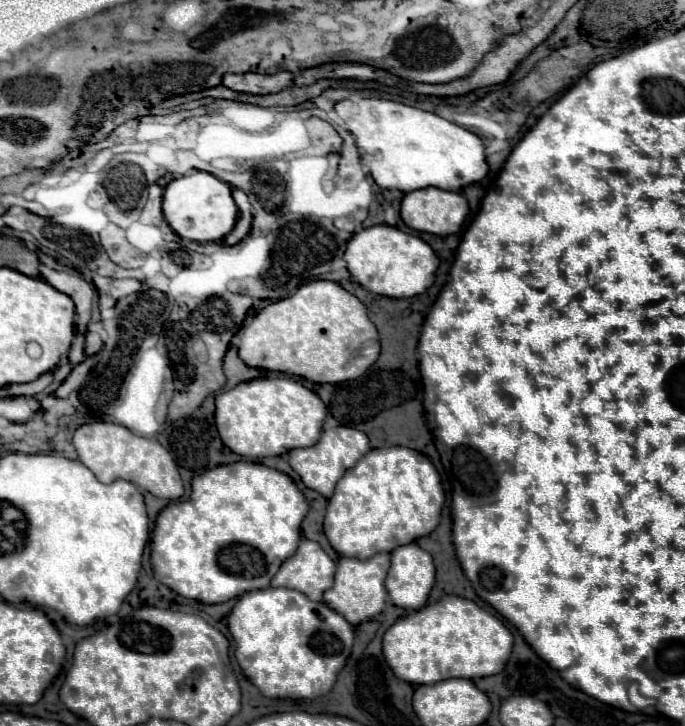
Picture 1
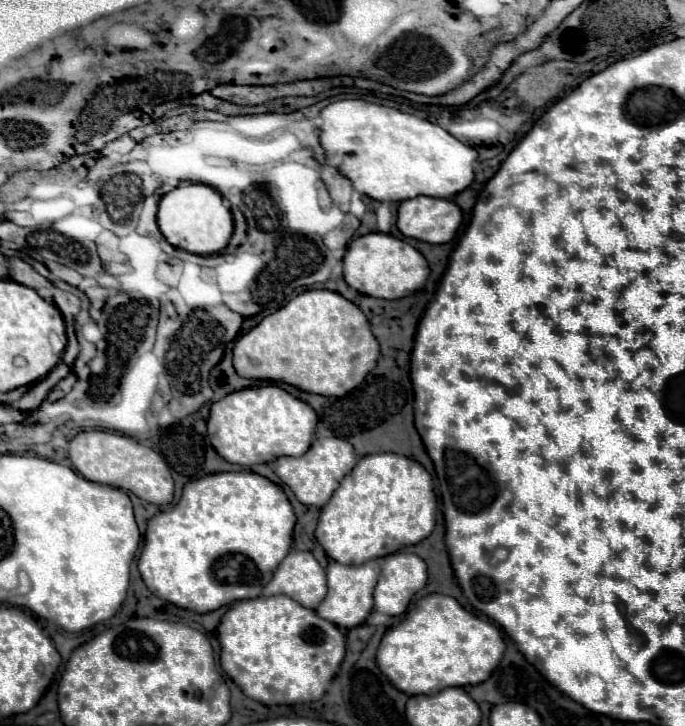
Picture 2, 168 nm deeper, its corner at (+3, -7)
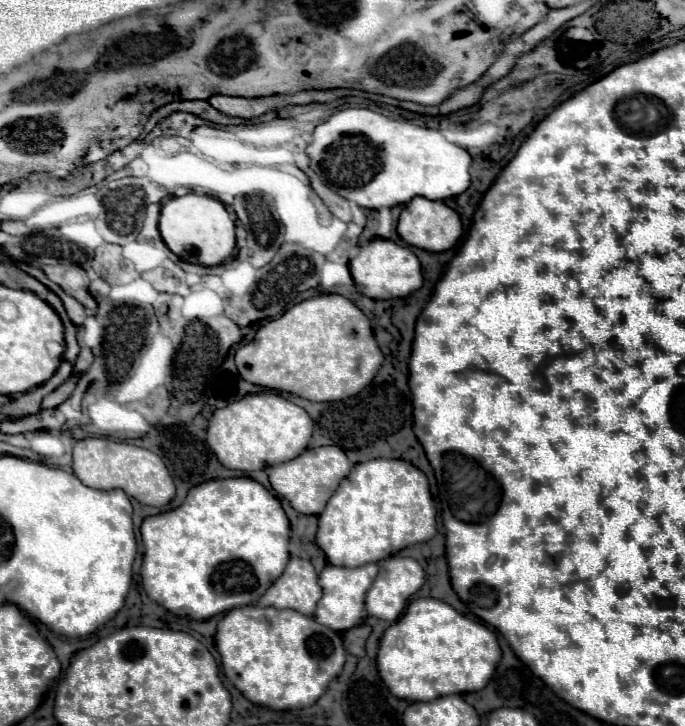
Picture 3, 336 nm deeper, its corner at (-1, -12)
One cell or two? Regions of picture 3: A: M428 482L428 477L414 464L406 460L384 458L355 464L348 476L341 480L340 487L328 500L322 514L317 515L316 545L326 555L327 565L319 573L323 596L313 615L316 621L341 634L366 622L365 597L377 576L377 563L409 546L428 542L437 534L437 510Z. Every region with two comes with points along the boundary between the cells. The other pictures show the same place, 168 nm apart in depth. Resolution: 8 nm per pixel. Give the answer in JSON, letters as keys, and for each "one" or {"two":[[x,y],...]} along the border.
{"A":{"two":[[327,563],[343,567],[358,567],[366,563],[376,563]]}}

